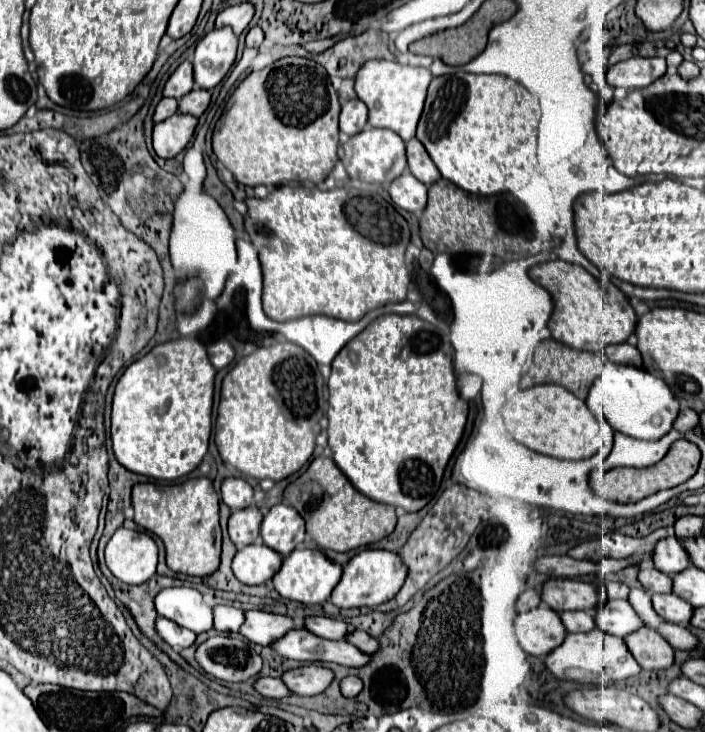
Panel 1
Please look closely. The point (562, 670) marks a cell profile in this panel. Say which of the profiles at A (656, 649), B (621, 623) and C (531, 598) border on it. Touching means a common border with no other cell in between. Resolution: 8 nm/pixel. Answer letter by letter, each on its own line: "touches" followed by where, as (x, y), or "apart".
A: touches (630, 651)
B: touches (608, 632)
C: apart

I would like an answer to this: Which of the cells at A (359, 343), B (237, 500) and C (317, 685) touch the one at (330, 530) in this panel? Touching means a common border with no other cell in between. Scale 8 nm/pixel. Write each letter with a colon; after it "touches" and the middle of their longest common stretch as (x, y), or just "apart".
A: touches (357, 489)
B: apart
C: apart

